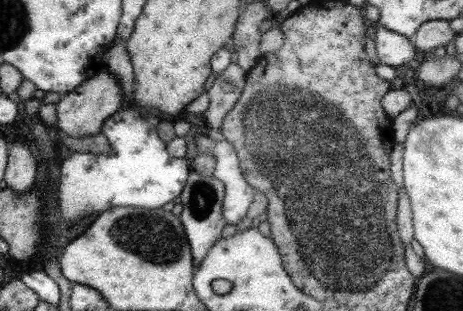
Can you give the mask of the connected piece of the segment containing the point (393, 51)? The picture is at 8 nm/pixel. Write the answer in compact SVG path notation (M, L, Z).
M372 25L374 52L380 64L386 66L402 66L402 64L414 64L418 51L411 41L396 32L386 30L382 26Z

